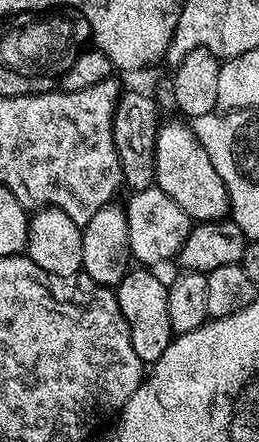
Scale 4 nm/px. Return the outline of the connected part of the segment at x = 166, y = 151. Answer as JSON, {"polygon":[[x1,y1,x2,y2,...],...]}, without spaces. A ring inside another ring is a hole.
{"polygon":[[181,119,171,124,163,123,158,130,154,147,154,182,156,187,164,190,180,210,189,214,191,221,221,220,230,211,230,195,224,186,224,178,216,174,208,150,200,146,193,127,181,124]]}

